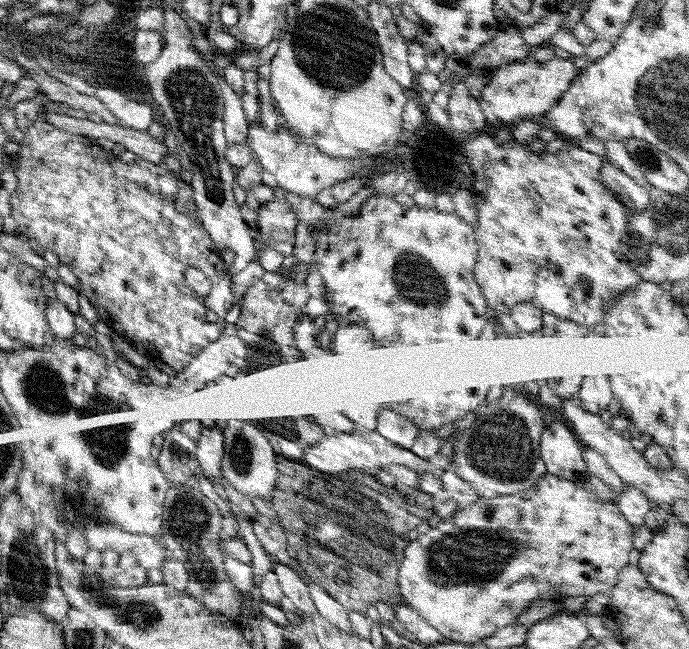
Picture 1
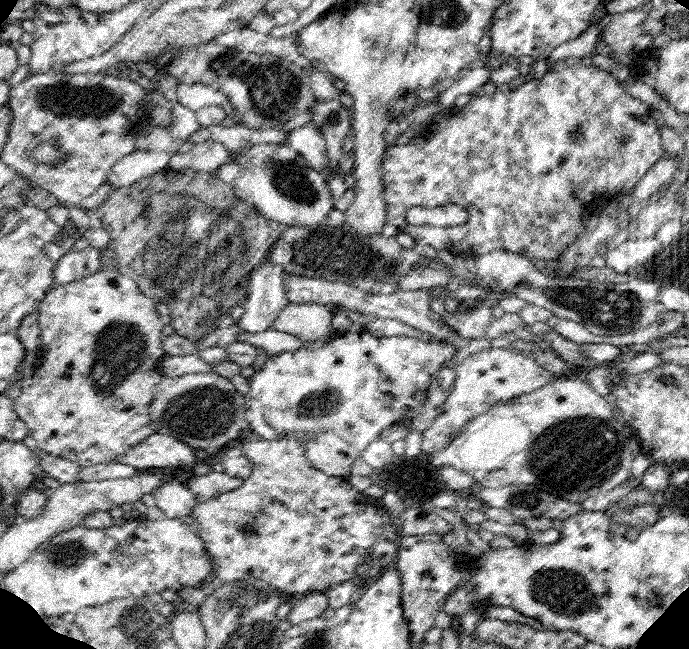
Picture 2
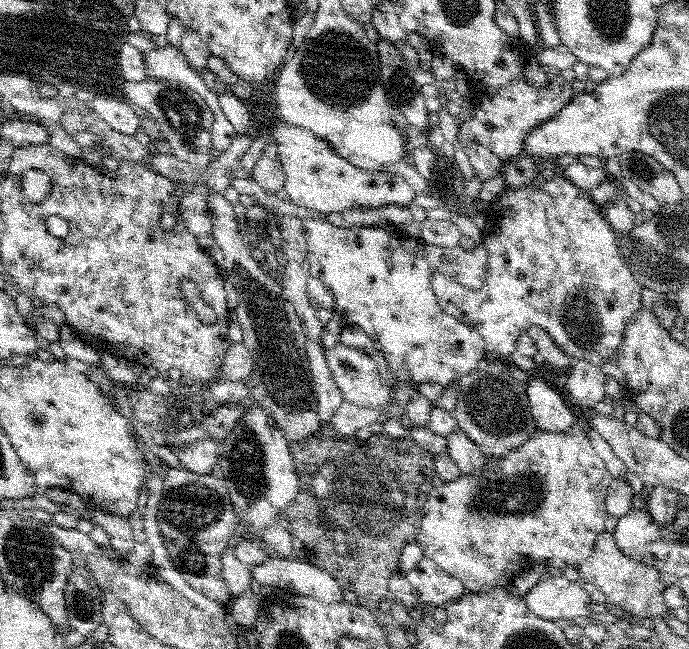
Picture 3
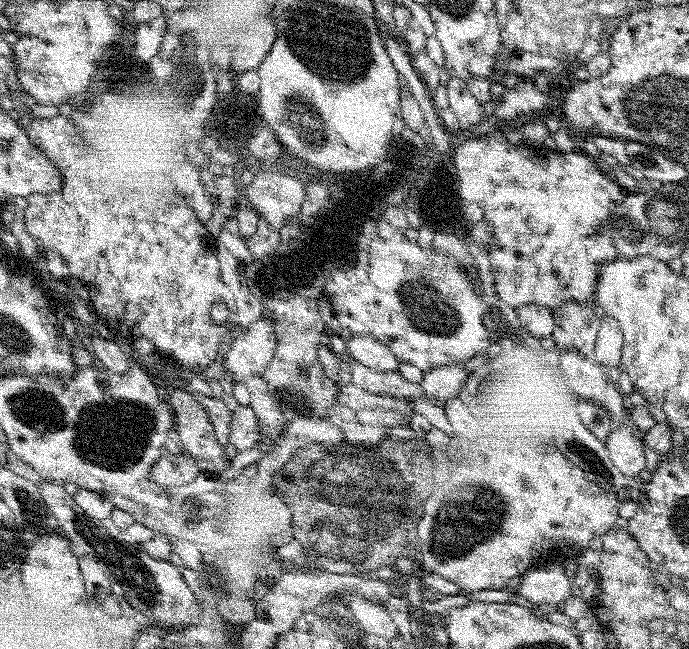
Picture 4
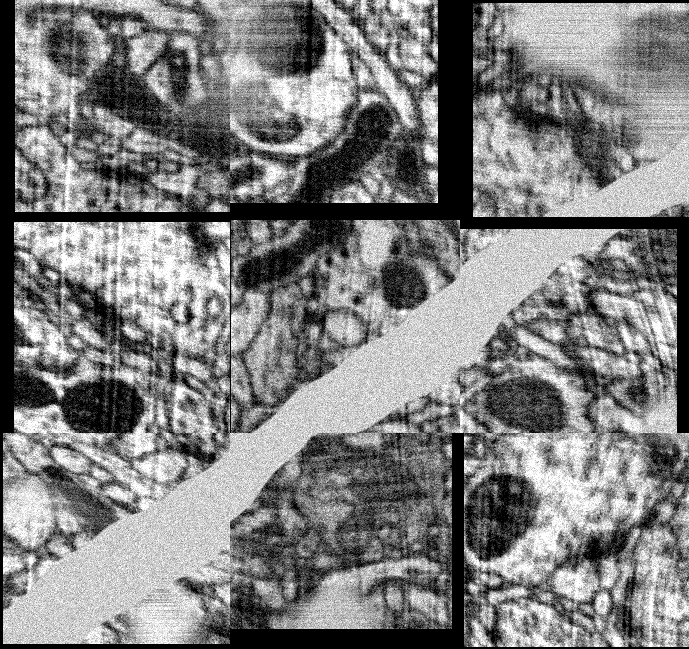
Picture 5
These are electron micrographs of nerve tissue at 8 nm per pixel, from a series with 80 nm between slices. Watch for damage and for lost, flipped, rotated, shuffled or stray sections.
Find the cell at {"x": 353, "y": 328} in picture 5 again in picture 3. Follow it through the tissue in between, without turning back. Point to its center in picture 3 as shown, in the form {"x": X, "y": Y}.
{"x": 357, "y": 375}

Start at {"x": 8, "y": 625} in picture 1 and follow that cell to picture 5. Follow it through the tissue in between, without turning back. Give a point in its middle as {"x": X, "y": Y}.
{"x": 27, "y": 516}

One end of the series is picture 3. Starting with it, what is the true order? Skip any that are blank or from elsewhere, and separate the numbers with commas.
3, 2, 1, 4, 5

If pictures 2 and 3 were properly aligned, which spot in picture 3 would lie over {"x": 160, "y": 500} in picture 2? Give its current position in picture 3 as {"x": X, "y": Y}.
{"x": 597, "y": 385}

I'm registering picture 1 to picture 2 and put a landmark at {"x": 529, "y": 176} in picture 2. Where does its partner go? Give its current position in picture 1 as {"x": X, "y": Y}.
{"x": 125, "y": 224}

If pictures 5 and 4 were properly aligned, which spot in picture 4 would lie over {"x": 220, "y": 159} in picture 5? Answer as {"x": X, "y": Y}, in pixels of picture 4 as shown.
{"x": 223, "y": 153}

